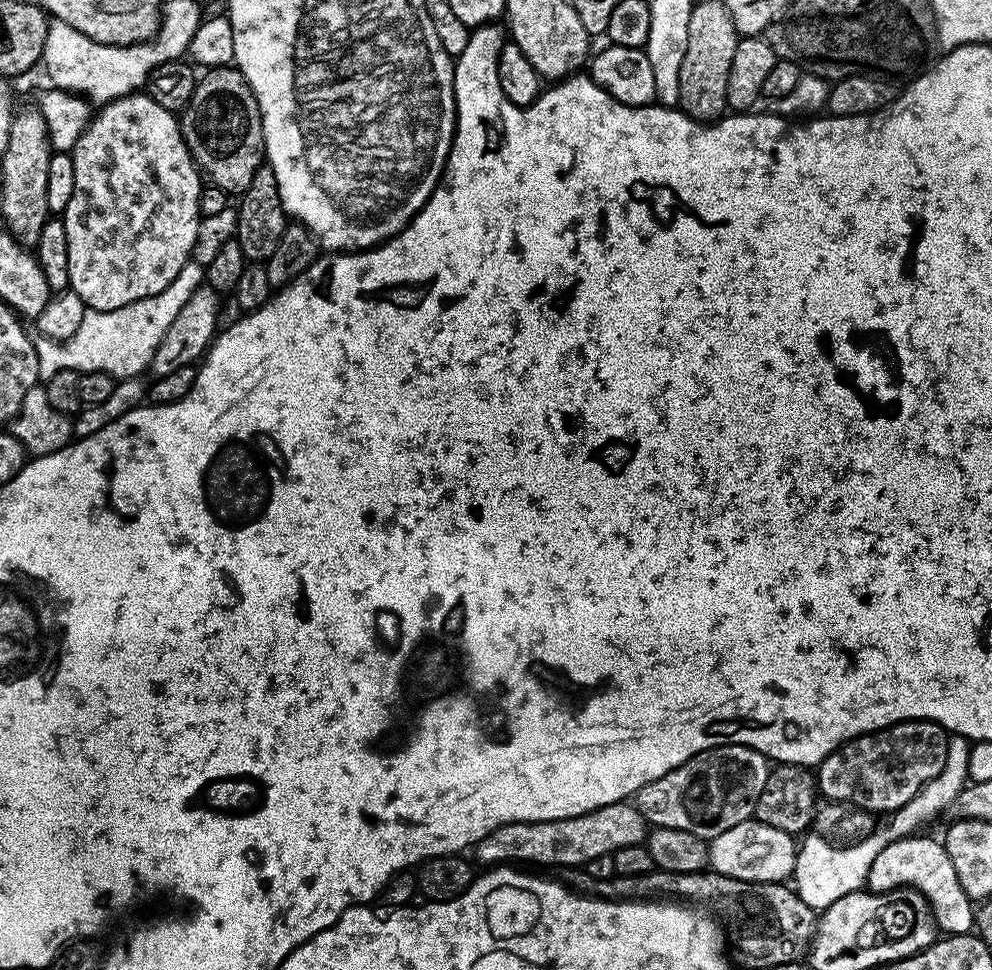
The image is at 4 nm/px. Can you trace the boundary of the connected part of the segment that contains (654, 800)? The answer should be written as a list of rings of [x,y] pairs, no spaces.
[[[723,744],[721,748],[711,748],[702,754],[694,754],[694,758],[670,770],[670,774],[662,774],[662,778],[654,778],[654,782],[640,788],[634,797],[634,803],[649,825],[674,830],[690,830],[690,834],[698,834],[709,841],[725,830],[730,830],[730,826],[738,826],[738,822],[753,819],[758,794],[762,794],[762,786],[766,786],[769,771],[768,757],[758,750],[741,744]]]

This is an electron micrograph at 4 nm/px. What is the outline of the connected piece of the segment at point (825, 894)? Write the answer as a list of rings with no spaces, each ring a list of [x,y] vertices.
[[[953,735],[948,742],[948,753],[946,754],[946,766],[942,766],[942,770],[938,770],[938,774],[934,778],[930,778],[930,782],[926,782],[926,786],[922,786],[922,790],[910,802],[906,802],[906,806],[902,806],[898,811],[891,815],[888,825],[885,828],[877,827],[875,830],[859,837],[855,842],[848,842],[845,848],[839,848],[836,844],[831,844],[829,837],[824,834],[808,834],[799,841],[796,850],[796,870],[794,873],[794,887],[796,893],[802,898],[802,902],[806,902],[806,906],[817,910],[829,908],[834,902],[838,902],[838,898],[842,898],[851,892],[861,891],[867,885],[868,875],[870,874],[870,866],[874,866],[874,858],[878,858],[878,854],[882,854],[882,850],[892,840],[902,840],[905,836],[911,836],[923,826],[927,820],[932,820],[940,811],[951,809],[953,801],[958,798],[958,794],[969,783],[968,778],[968,749],[970,741],[965,736]]]

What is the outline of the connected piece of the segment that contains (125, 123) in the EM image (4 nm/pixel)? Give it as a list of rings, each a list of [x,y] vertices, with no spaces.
[[[141,90],[131,92],[129,96],[119,96],[116,100],[107,101],[100,113],[93,115],[88,122],[88,128],[78,138],[78,142],[73,146],[70,153],[74,162],[74,194],[62,214],[64,225],[66,226],[66,246],[70,254],[70,282],[68,288],[78,298],[82,298],[85,309],[93,312],[105,312],[106,310],[118,310],[122,306],[130,306],[142,298],[150,298],[174,278],[192,260],[194,250],[194,238],[198,238],[198,226],[200,225],[200,190],[202,187],[202,177],[192,160],[192,155],[188,152],[186,142],[180,133],[180,122],[177,113],[166,110],[166,106],[158,106],[154,98],[150,98],[147,91]]]

